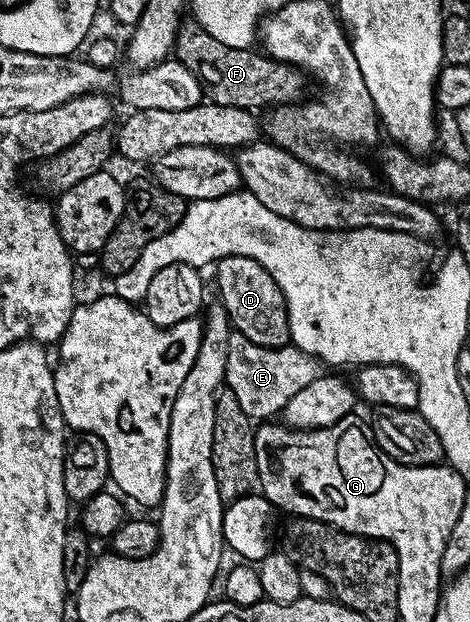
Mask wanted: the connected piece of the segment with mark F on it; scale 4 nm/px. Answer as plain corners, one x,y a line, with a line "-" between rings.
191,17
184,18
183,22
179,24
179,32
175,38
173,55
174,58
181,61
181,65
185,65
185,69
189,69
189,73
193,73
199,78
206,98
217,105
246,107
248,109
256,109
255,107
267,107
266,109
271,109
284,105
294,105
306,96
303,94
307,91
309,79
299,68
294,67
291,63
282,63
281,61
272,59
270,55
259,49
224,45
209,33
205,33
205,29
200,23
195,22
194,18

